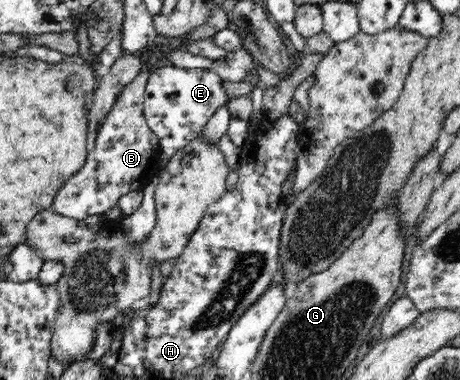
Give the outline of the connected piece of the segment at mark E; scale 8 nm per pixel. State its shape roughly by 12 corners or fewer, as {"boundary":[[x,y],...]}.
{"boundary":[[162,65],[143,114],[161,166],[229,100],[211,68]]}

